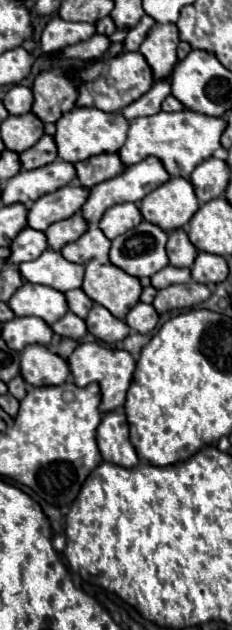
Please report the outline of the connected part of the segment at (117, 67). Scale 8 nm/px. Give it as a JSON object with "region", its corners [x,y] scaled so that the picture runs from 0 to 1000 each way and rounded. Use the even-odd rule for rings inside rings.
{"region":[[[560,81],[466,90],[457,100],[448,100],[448,94],[422,94],[422,97],[336,103],[302,116],[336,129],[328,170],[414,170],[448,179],[500,179],[517,173],[534,173],[543,167],[560,167],[569,160],[612,154],[664,132],[655,110],[638,106],[629,94],[603,84],[560,84]],[[448,103],[466,103],[466,110]]]}

